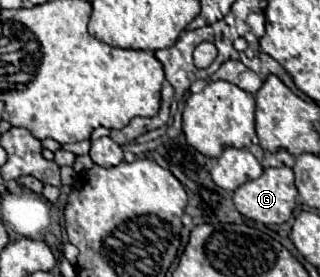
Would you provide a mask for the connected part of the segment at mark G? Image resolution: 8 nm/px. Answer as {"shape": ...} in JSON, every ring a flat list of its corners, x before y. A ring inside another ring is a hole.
{"shape":[[287,166,265,168,263,176,241,184,233,192,233,204,235,204,235,208,243,216,247,216,247,218,251,218,255,222,263,222,263,224,283,224,283,222,287,222,293,216,295,200,297,200,295,178,293,178,293,170,287,168]]}

